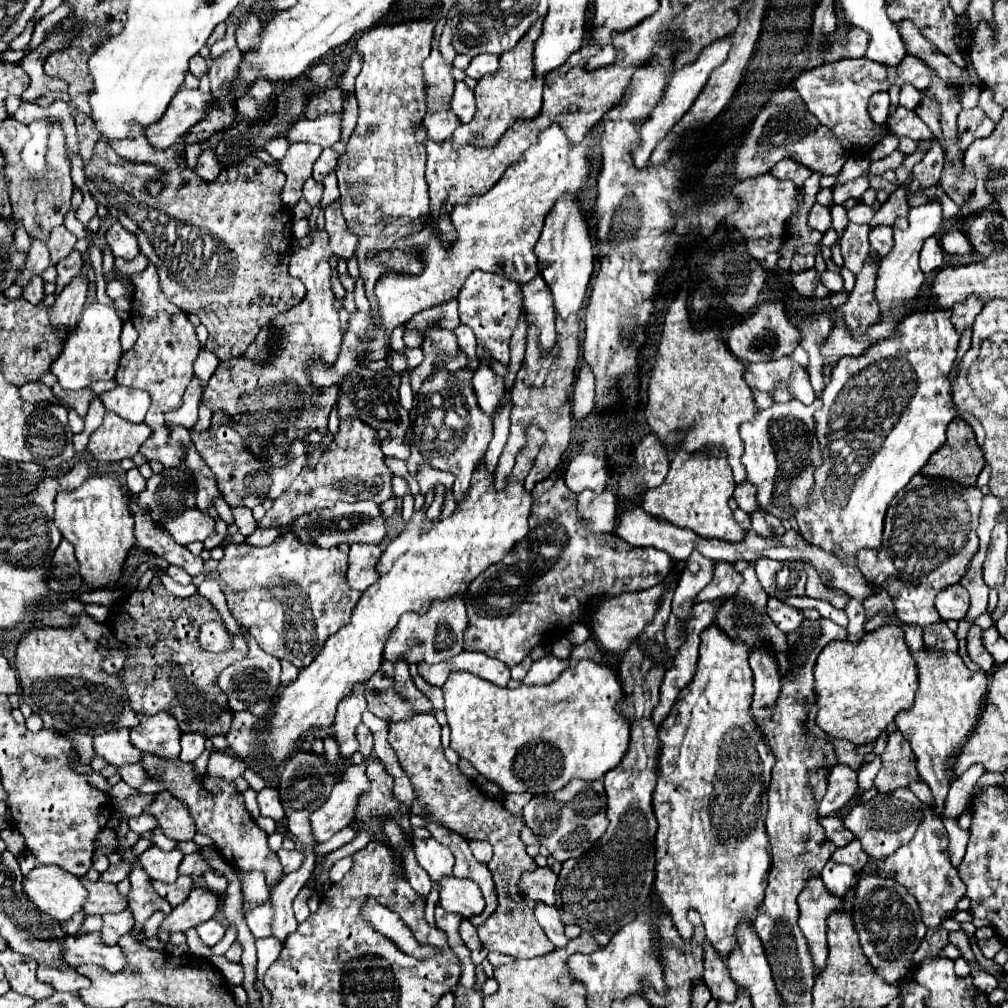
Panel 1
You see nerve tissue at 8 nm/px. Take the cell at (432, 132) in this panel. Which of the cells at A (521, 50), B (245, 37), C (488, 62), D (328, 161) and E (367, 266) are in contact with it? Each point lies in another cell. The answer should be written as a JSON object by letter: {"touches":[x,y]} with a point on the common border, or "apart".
{"A":{"touches":[453,131]},"B":"apart","C":"apart","D":"apart","E":{"touches":[423,126]}}

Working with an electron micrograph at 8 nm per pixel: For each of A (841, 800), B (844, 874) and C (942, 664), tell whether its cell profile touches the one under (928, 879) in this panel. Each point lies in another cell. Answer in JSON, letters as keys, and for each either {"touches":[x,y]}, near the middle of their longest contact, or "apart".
{"A":"apart","B":"apart","C":{"touches":[934,813]}}

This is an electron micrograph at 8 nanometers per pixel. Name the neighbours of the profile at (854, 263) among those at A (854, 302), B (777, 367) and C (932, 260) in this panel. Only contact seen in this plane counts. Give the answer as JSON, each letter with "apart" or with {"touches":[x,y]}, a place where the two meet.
{"A":{"touches":[862,266]},"B":"apart","C":"apart"}

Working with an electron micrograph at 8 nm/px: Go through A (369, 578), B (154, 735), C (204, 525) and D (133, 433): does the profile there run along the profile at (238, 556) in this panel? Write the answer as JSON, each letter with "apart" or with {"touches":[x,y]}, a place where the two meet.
{"A":{"touches":[347,580]},"B":"apart","C":"apart","D":"apart"}

